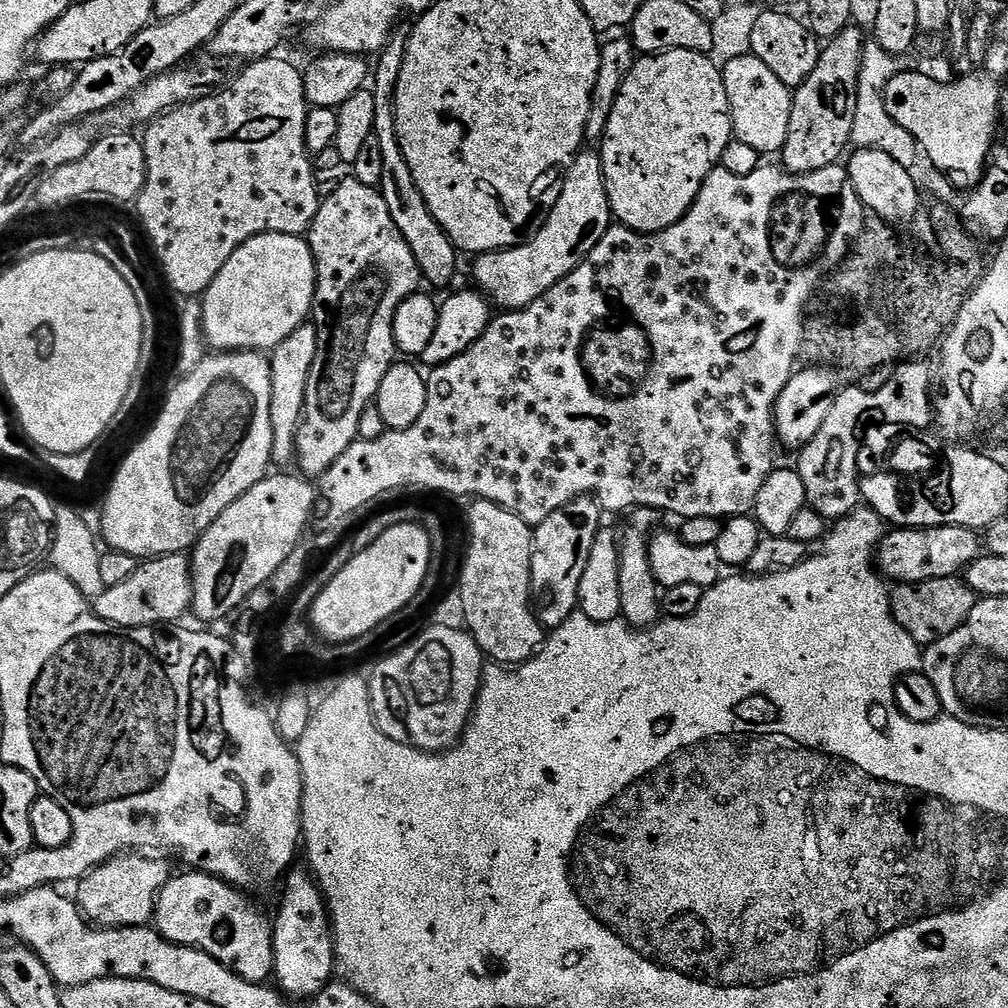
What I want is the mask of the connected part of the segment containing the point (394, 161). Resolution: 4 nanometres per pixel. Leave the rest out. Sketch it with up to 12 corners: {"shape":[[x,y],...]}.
{"shape":[[393,31],[370,72],[378,191],[420,275],[456,276],[458,249],[430,214],[396,133],[408,32]]}

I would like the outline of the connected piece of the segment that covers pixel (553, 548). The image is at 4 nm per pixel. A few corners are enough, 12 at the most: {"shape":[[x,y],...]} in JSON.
{"shape":[[577,496],[535,525],[531,605],[546,630],[577,611],[602,509]]}

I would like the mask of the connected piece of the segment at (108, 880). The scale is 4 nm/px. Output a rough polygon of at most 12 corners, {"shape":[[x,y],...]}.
{"shape":[[152,854],[112,857],[75,885],[85,920],[142,928],[170,879]]}

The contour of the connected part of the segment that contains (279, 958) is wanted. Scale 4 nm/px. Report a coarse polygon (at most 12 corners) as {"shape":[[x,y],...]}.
{"shape":[[287,873],[272,924],[274,984],[296,1002],[333,983],[320,886]]}

